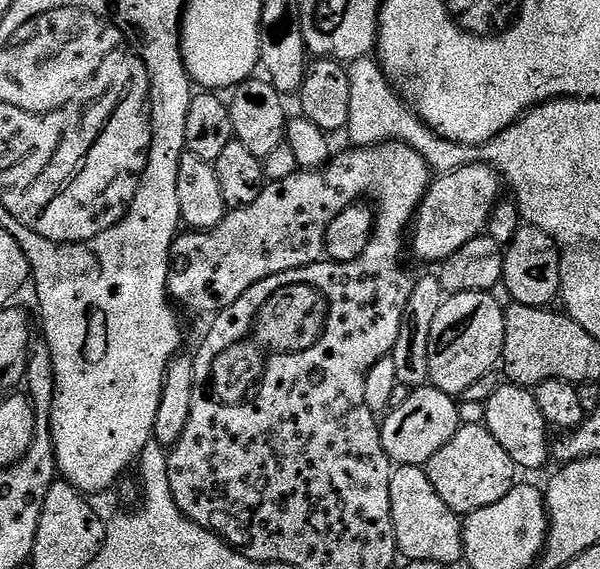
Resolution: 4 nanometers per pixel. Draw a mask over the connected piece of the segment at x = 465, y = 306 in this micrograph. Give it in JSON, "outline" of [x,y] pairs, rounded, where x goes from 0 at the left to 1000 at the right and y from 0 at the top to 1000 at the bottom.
{"outline":[[[813,510],[750,517],[737,531],[732,548],[725,548],[725,569],[718,569],[718,598],[712,605],[712,647],[715,671],[740,692],[767,696],[778,691],[800,664],[808,664],[820,654],[822,641],[835,636],[843,540],[833,538],[822,522]]]}

